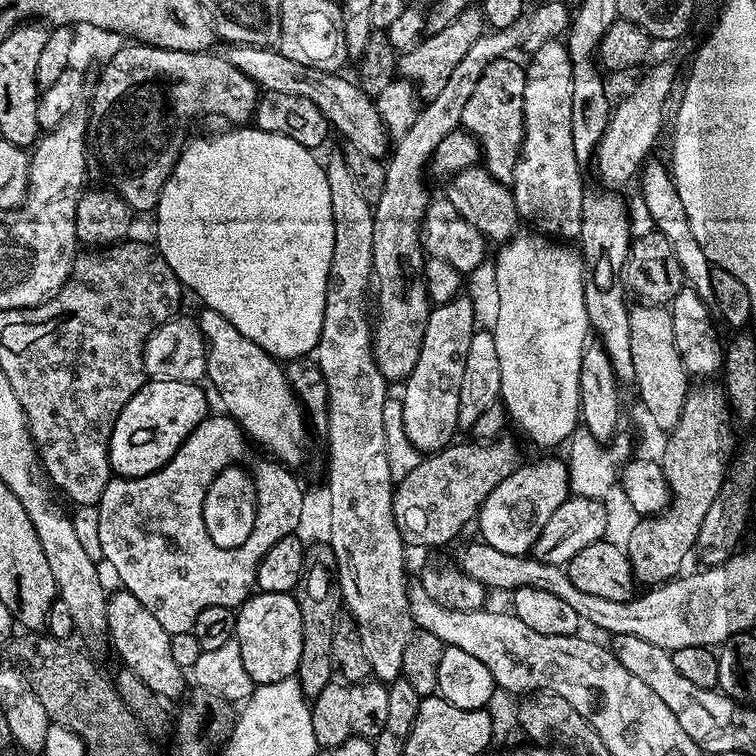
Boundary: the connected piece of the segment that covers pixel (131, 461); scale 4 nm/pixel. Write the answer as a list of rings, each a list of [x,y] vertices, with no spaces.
[[[149,379],[137,390],[122,414],[118,414],[110,434],[108,457],[117,477],[145,476],[174,458],[182,442],[209,415],[208,396],[200,387],[196,382]]]

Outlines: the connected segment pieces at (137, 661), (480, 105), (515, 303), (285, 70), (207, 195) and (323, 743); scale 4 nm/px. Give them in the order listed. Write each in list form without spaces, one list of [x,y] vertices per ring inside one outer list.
[[[117,590],[109,595],[108,638],[111,647],[116,647],[117,654],[124,659],[123,667],[134,670],[134,674],[138,674],[138,678],[142,678],[142,682],[154,690],[154,694],[164,697],[168,702],[179,701],[185,695],[186,672],[170,654],[171,636],[162,630],[158,618],[154,618],[154,614],[150,614],[150,610],[146,610],[146,606],[134,598],[134,594]]]
[[[512,58],[496,60],[489,64],[488,69],[478,78],[478,86],[466,101],[466,110],[462,110],[461,125],[480,144],[483,167],[488,169],[501,184],[511,185],[514,166],[520,157],[520,147],[524,141],[524,87],[526,86],[525,65],[515,64]]]
[[[519,233],[505,241],[494,258],[499,313],[491,333],[501,371],[500,400],[509,419],[516,422],[532,443],[552,448],[563,445],[580,422],[581,356],[588,344],[591,324],[585,306],[583,256],[565,243],[541,233],[529,233]]]
[[[238,44],[225,47],[223,59],[232,64],[242,74],[249,76],[257,89],[278,94],[298,94],[310,98],[318,110],[328,119],[329,125],[336,128],[348,139],[348,148],[357,148],[362,154],[384,158],[390,152],[390,137],[382,118],[376,109],[376,101],[361,90],[358,83],[347,80],[344,74],[317,70],[310,64],[299,64],[286,58],[275,47],[253,48],[251,44]]]
[[[236,126],[232,132],[220,132],[217,136],[200,136],[189,139],[180,152],[178,162],[170,174],[170,178],[162,186],[160,197],[154,209],[156,216],[155,248],[166,258],[166,266],[174,270],[181,285],[188,288],[201,301],[203,307],[214,310],[226,318],[250,342],[262,346],[262,350],[271,352],[277,358],[304,358],[315,353],[316,343],[322,334],[322,314],[326,310],[326,286],[328,271],[332,257],[332,239],[334,238],[334,222],[330,210],[330,182],[324,173],[325,165],[316,161],[317,153],[313,149],[294,142],[294,138],[286,138],[282,134],[270,134],[255,126]]]
[[[369,678],[358,684],[333,682],[311,701],[314,738],[321,749],[333,748],[353,736],[375,738],[386,726],[388,684]]]

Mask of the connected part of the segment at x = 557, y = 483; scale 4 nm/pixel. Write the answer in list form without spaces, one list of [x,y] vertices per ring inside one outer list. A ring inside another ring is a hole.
[[[563,459],[536,460],[521,468],[513,467],[512,473],[502,478],[482,502],[478,513],[479,539],[494,546],[494,550],[502,550],[502,554],[529,555],[543,526],[569,496],[568,465]]]

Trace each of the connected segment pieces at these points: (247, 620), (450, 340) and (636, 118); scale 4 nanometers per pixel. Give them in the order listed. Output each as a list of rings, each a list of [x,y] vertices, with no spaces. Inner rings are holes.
[[[257,591],[240,605],[236,612],[235,637],[242,650],[242,663],[246,665],[246,674],[250,674],[253,685],[282,682],[296,675],[298,658],[302,658],[302,610],[298,606],[295,595],[290,592]]]
[[[459,294],[453,297],[452,300],[446,301],[445,304],[437,304],[433,307],[432,313],[428,315],[426,322],[426,334],[422,334],[422,350],[418,350],[418,366],[414,366],[412,373],[403,381],[404,392],[400,396],[402,406],[402,426],[405,438],[417,449],[421,454],[431,454],[439,452],[441,448],[447,448],[449,444],[453,443],[455,432],[458,432],[458,394],[462,386],[462,373],[466,371],[466,353],[470,351],[470,338],[478,330],[475,322],[473,306],[469,297],[464,294]]]
[[[656,64],[640,82],[633,86],[632,93],[625,98],[621,104],[615,105],[612,119],[608,125],[600,143],[596,148],[594,157],[594,169],[596,168],[596,176],[604,182],[603,187],[608,190],[623,189],[623,184],[628,184],[637,179],[638,171],[649,157],[648,151],[656,144],[656,139],[660,136],[660,123],[664,120],[664,103],[668,100],[668,95],[672,92],[672,87],[676,84],[676,68],[672,64]]]

